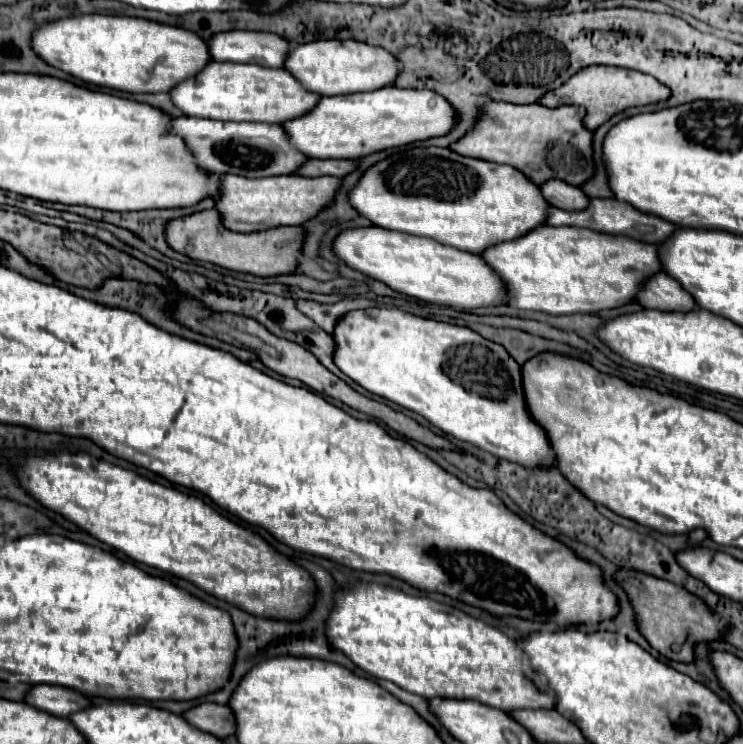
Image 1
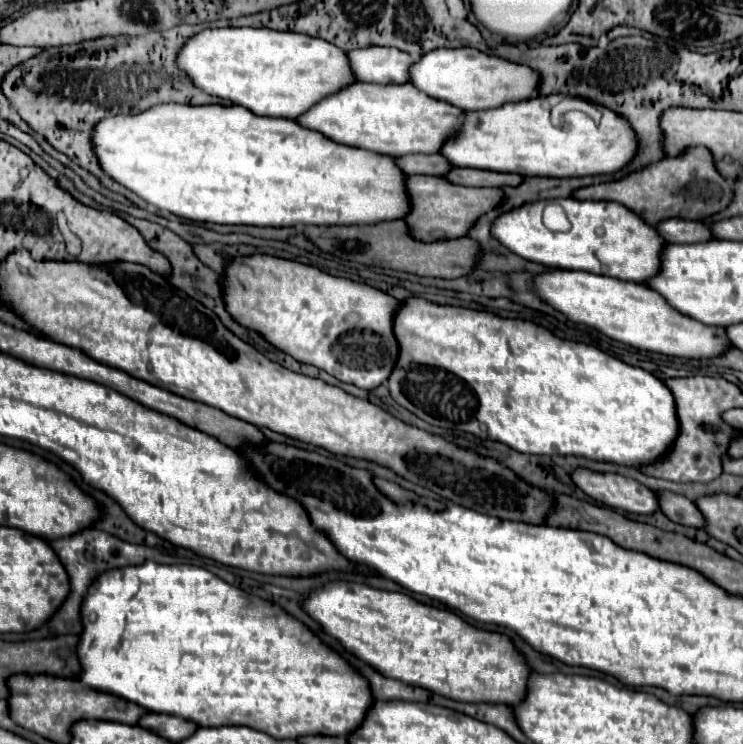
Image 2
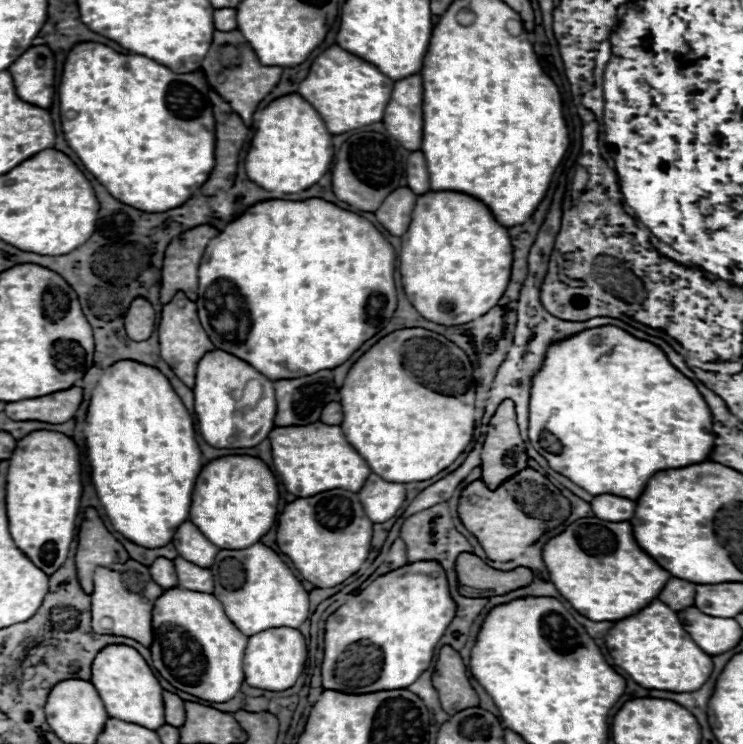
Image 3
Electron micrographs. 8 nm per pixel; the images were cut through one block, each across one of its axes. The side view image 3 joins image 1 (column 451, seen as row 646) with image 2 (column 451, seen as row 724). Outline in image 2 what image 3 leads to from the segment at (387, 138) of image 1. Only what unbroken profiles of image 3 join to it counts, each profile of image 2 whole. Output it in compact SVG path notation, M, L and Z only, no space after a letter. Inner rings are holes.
M536 96L532 100L504 104L494 110L468 112L462 130L444 144L442 154L460 168L484 168L548 178L614 174L632 162L640 142L622 114L600 108L602 120L596 126L590 116L572 112L568 116L568 128L560 130L550 122L550 108L558 102L560 96Z

